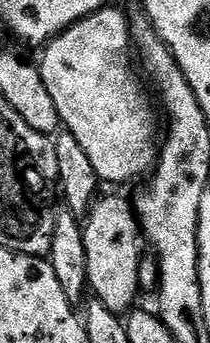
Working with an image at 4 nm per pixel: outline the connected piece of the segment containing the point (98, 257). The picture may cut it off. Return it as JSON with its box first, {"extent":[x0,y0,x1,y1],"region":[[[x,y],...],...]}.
{"extent":[82,197,142,315],"region":[[[104,197],[101,199],[97,198],[92,204],[85,216],[83,225],[82,225],[82,237],[83,237],[83,245],[85,251],[85,269],[86,269],[86,282],[89,290],[92,292],[94,291],[95,295],[93,295],[103,306],[110,310],[112,313],[117,313],[119,315],[125,314],[128,310],[133,308],[133,301],[137,295],[140,293],[140,286],[139,286],[139,263],[142,260],[142,254],[138,251],[138,224],[135,216],[127,209],[124,209],[123,205],[114,197]]]}

